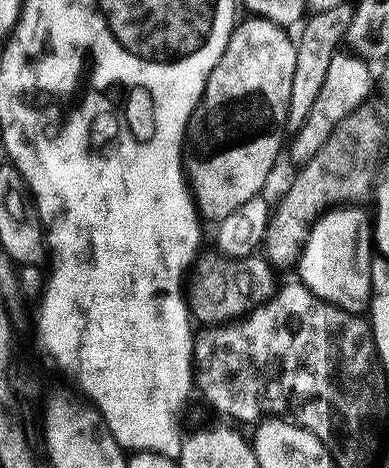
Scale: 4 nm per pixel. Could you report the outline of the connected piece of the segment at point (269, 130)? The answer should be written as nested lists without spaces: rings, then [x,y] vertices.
[[[262,19],[247,20],[251,21],[244,25],[243,22],[236,24],[232,29],[229,43],[221,59],[217,59],[217,67],[213,67],[207,76],[203,98],[187,125],[187,136],[183,143],[185,180],[194,208],[204,222],[221,222],[225,215],[233,215],[241,203],[249,203],[249,199],[260,196],[264,192],[263,184],[275,169],[279,152],[285,149],[283,132],[289,129],[287,116],[293,91],[293,67],[297,67],[296,42],[282,25]]]

